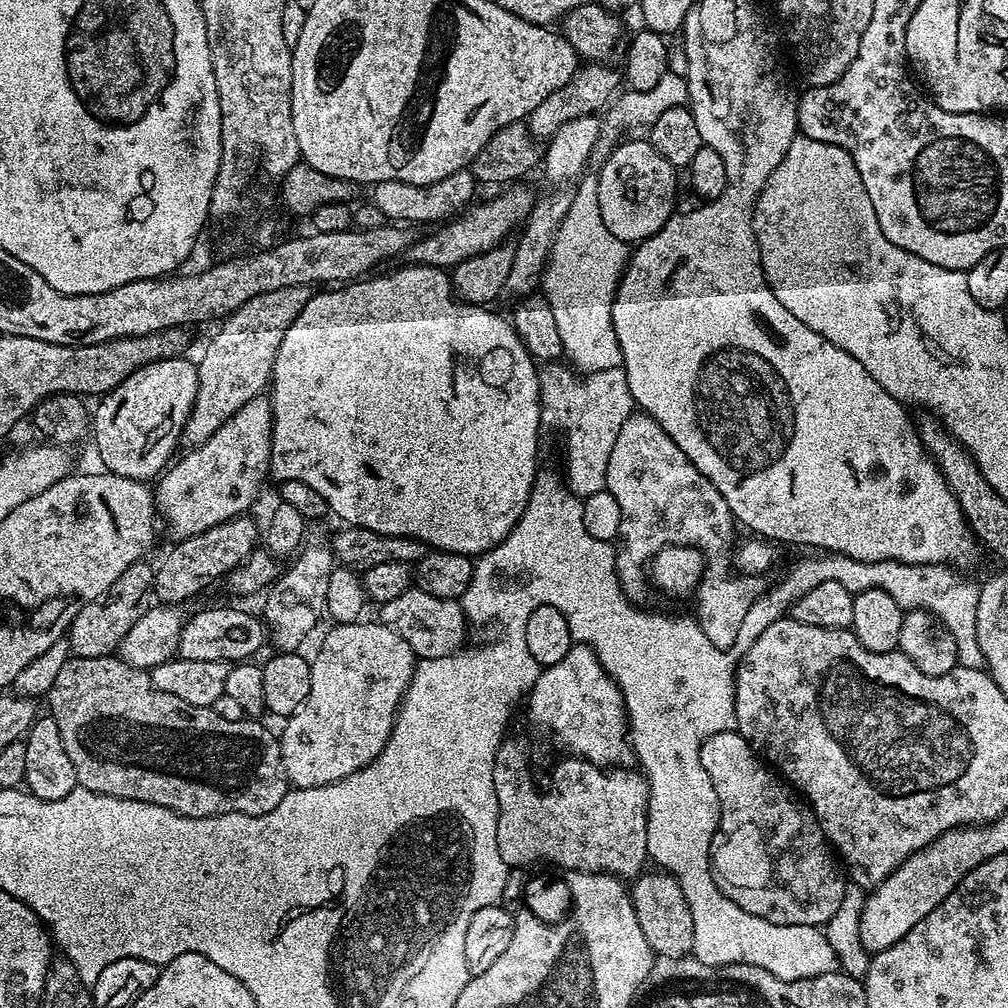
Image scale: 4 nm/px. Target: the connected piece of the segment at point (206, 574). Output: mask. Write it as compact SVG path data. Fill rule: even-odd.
M251 515L235 516L197 536L173 543L168 557L155 569L152 578L152 592L164 606L180 606L183 600L196 596L207 584L218 576L225 577L257 547L258 532Z

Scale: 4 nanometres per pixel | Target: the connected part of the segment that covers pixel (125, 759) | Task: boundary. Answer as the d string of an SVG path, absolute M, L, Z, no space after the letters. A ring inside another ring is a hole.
M119 655L98 658L72 656L64 663L62 670L58 670L58 678L54 678L54 686L50 686L46 703L48 703L47 711L54 718L54 722L58 722L58 734L62 734L62 746L66 746L66 754L70 754L70 762L74 762L77 785L91 792L97 792L103 796L117 796L119 800L150 802L163 808L171 808L173 812L183 816L221 816L223 812L241 812L247 816L261 816L274 810L274 806L278 806L278 802L282 802L282 798L290 791L288 775L284 773L279 739L274 738L274 732L272 736L271 730L266 725L260 724L264 722L256 718L230 722L226 718L218 718L213 708L190 706L182 702L182 698L174 698L174 694L166 694L158 690L154 686L151 675L145 669L128 664L121 660Z

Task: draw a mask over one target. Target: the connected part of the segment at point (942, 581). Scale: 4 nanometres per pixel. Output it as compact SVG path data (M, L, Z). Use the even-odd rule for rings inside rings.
M822 554L818 560L800 560L796 566L787 571L792 584L788 588L780 588L789 602L802 598L814 586L822 582L839 582L852 593L864 590L886 590L894 602L905 610L923 610L937 616L954 636L957 653L962 657L965 668L984 668L982 646L978 646L978 630L976 629L976 611L980 601L979 587L974 583L963 584L951 567L943 564L899 564L897 560L882 562L862 562L849 556L839 554Z

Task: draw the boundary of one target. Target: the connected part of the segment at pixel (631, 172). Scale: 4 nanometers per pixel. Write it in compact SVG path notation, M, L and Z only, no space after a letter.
M644 138L624 140L607 153L606 159L608 161L601 166L596 176L598 210L602 214L602 222L606 222L606 230L610 230L614 238L625 242L649 240L674 215L672 203L676 200L677 169L670 162L666 162L666 158L662 158L662 154L658 154L658 150L654 150L654 146Z

